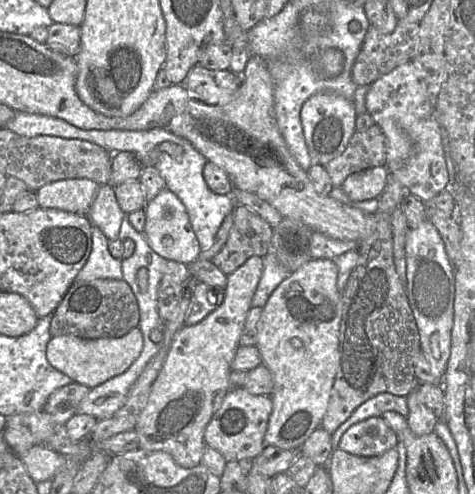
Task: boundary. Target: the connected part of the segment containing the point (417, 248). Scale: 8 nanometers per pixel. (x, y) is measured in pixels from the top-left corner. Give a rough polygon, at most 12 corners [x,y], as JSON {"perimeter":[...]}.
{"perimeter":[[429,217],[405,238],[406,294],[420,350],[441,380],[454,266]]}

